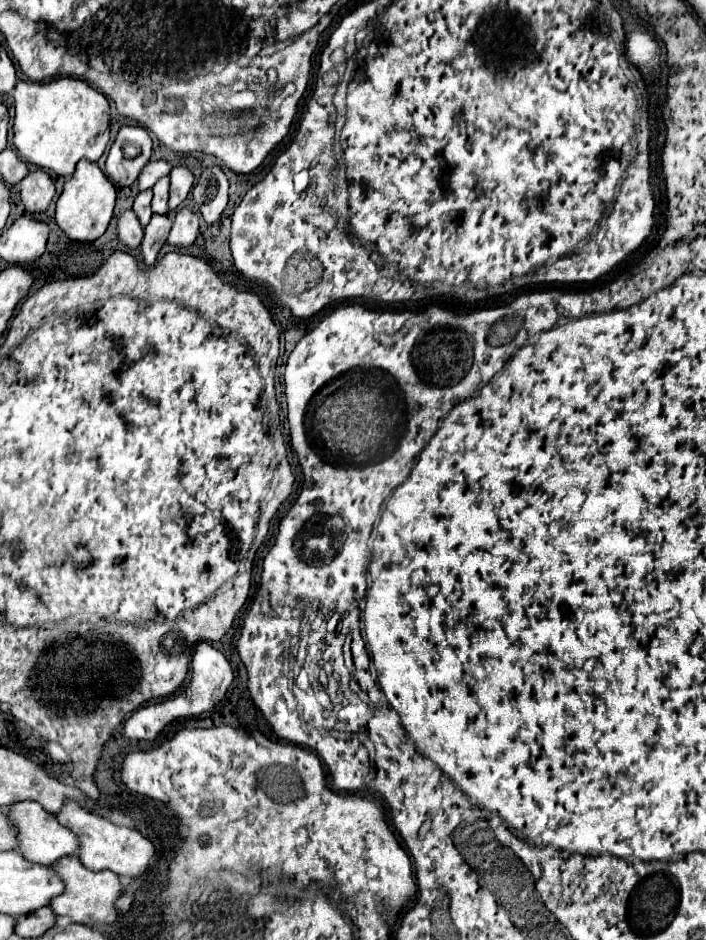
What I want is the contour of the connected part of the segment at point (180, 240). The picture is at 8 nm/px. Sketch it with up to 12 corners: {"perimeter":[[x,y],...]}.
{"perimeter":[[190,208],[178,210],[170,246],[190,246],[200,220]]}

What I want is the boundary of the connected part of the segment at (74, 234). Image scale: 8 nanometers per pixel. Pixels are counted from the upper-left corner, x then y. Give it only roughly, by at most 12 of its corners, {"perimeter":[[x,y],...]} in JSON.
{"perimeter":[[80,160],[56,202],[68,238],[92,242],[114,216],[116,186]]}

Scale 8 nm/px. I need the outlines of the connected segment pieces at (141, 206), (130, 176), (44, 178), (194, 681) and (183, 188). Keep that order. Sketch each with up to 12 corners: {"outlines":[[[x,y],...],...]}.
{"outlines":[[[144,190],[134,200],[134,212],[142,226],[152,218],[152,190]],[[122,126],[110,146],[106,172],[130,186],[150,160],[142,126]],[[44,170],[20,182],[26,212],[42,212],[54,198],[54,182]],[[208,642],[192,656],[188,688],[138,708],[130,740],[154,740],[172,720],[212,710],[232,684],[230,662]],[[184,166],[170,172],[170,210],[188,196],[194,176]]]}

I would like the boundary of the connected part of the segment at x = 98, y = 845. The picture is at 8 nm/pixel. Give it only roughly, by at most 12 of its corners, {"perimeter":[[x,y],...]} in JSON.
{"perimeter":[[64,802],[88,870],[140,876],[156,856],[138,830]]}

